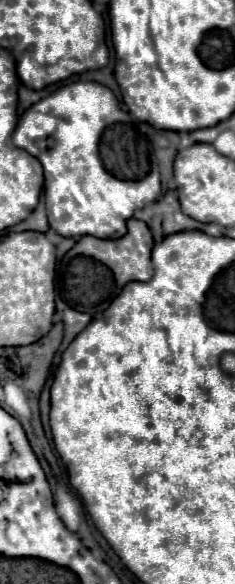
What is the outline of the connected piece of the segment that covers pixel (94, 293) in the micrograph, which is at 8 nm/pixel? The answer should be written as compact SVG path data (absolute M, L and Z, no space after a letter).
M130 218L128 220L128 234L116 240L102 240L96 236L82 236L74 248L66 252L66 256L60 262L58 268L58 282L60 282L60 296L62 300L78 310L78 312L88 312L88 314L98 314L104 312L114 296L122 292L124 284L132 280L148 282L154 274L152 270L152 260L150 260L150 250L152 250L152 234L148 226L142 220Z

